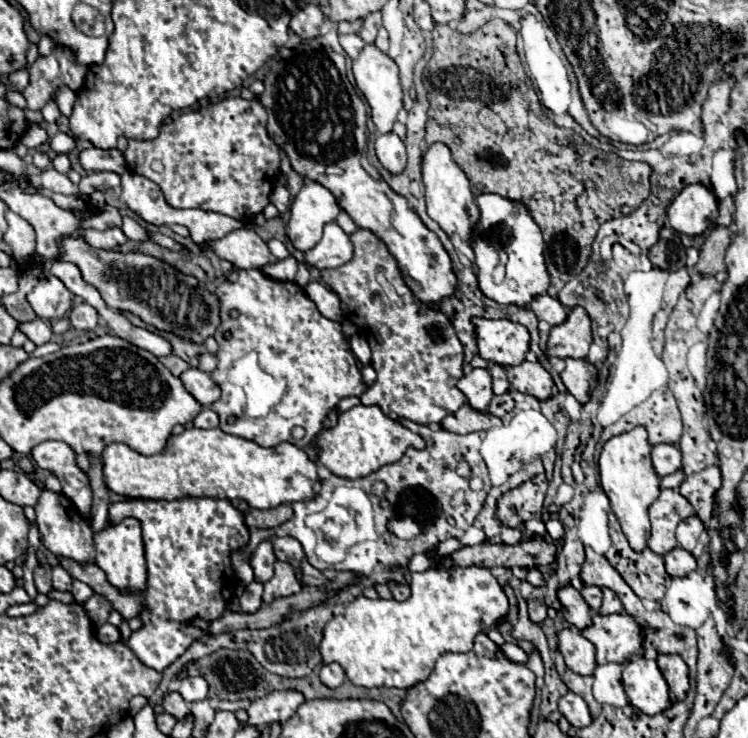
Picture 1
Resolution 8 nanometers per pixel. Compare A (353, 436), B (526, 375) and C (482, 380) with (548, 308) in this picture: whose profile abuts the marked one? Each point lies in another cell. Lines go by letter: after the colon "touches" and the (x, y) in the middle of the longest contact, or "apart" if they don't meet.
A: apart
B: apart
C: apart

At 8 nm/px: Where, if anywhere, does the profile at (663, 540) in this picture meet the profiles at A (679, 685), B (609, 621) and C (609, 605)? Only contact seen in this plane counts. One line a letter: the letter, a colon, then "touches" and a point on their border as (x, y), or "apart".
A: apart
B: apart
C: apart

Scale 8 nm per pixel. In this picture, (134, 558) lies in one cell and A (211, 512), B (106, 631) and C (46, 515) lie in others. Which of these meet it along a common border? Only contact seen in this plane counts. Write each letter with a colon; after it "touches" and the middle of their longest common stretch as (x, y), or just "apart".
A: touches (143, 543)
B: apart
C: touches (94, 548)

